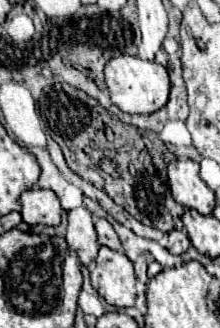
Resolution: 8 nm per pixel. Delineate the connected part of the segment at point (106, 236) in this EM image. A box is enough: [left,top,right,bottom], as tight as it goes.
[96,219,122,251]

